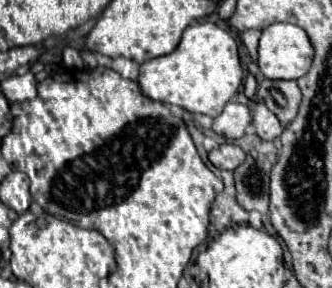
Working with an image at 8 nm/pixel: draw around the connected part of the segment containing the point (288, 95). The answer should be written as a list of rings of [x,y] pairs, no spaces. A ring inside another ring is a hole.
[[[263,79],[257,87],[257,101],[267,105],[281,121],[281,125],[289,125],[299,109],[301,91],[295,81],[273,81]]]

